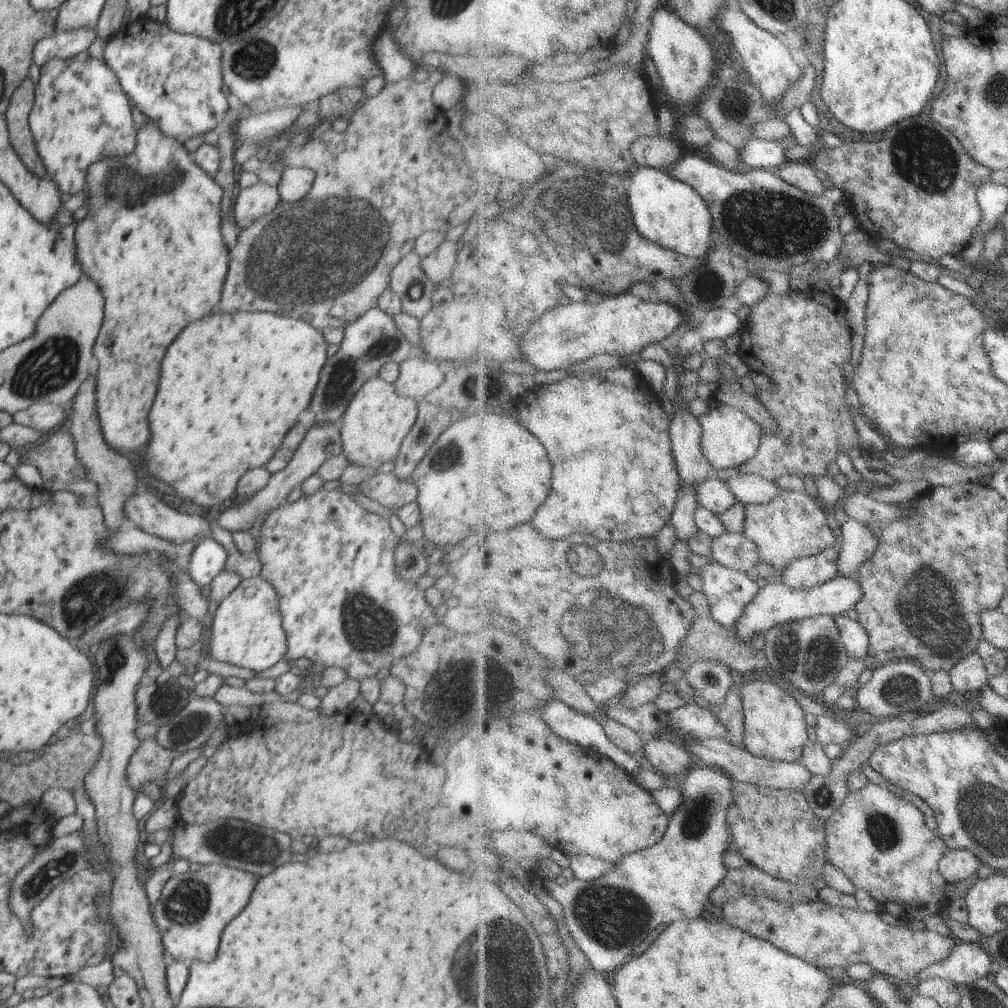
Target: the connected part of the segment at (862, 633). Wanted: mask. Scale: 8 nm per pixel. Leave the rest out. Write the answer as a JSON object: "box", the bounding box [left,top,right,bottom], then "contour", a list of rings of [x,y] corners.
{"box":[837,614,871,661],"contour":[[[855,614],[840,615],[837,617],[837,624],[851,658],[864,661],[869,655],[871,647],[871,636],[868,629],[857,619]]]}

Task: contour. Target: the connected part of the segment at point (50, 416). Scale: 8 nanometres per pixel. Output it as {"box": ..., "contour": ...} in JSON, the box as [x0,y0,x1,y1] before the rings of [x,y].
{"box":[13,402,64,433],"contour":[[[38,402],[13,415],[13,422],[49,433],[60,426],[64,417],[60,405]]]}

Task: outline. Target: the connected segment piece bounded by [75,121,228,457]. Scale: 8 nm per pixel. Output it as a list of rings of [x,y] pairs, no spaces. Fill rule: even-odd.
[[[151,121],[146,128],[137,131],[137,145],[132,154],[124,158],[106,157],[88,167],[85,190],[89,194],[86,204],[90,205],[90,211],[76,224],[76,256],[82,272],[100,286],[106,298],[104,322],[94,346],[94,356],[98,358],[100,370],[106,378],[106,384],[100,384],[98,370],[98,388],[95,390],[97,409],[104,440],[115,451],[129,457],[132,456],[130,452],[138,454],[148,446],[148,412],[154,402],[152,398],[156,394],[160,362],[166,348],[190,322],[208,316],[220,302],[220,292],[228,272],[228,252],[220,232],[223,191],[195,163],[184,146],[165,137]]]

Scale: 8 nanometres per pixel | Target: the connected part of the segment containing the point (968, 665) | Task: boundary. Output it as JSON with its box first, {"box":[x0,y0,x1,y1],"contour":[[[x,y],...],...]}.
{"box":[949,651,989,693],"contour":[[[977,651],[968,655],[962,662],[949,672],[953,688],[965,693],[968,690],[982,690],[989,682],[989,676],[981,657]]]}

